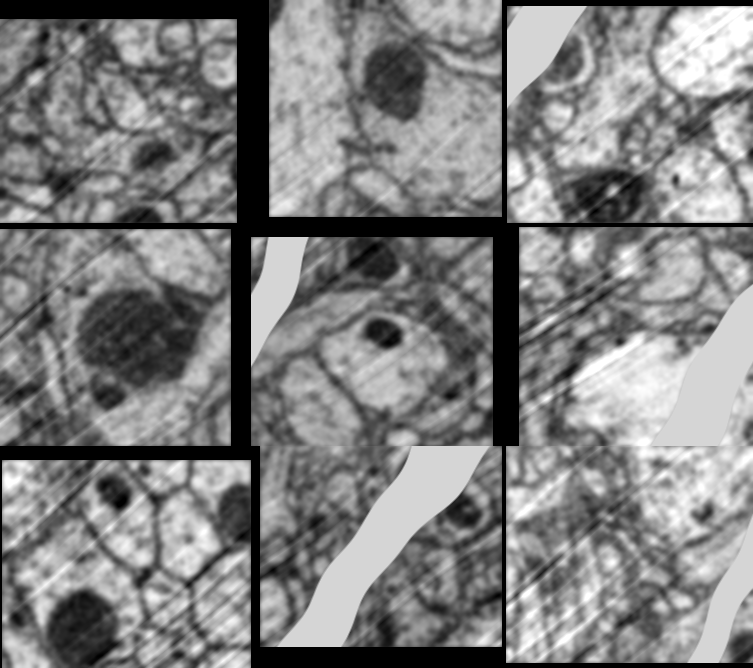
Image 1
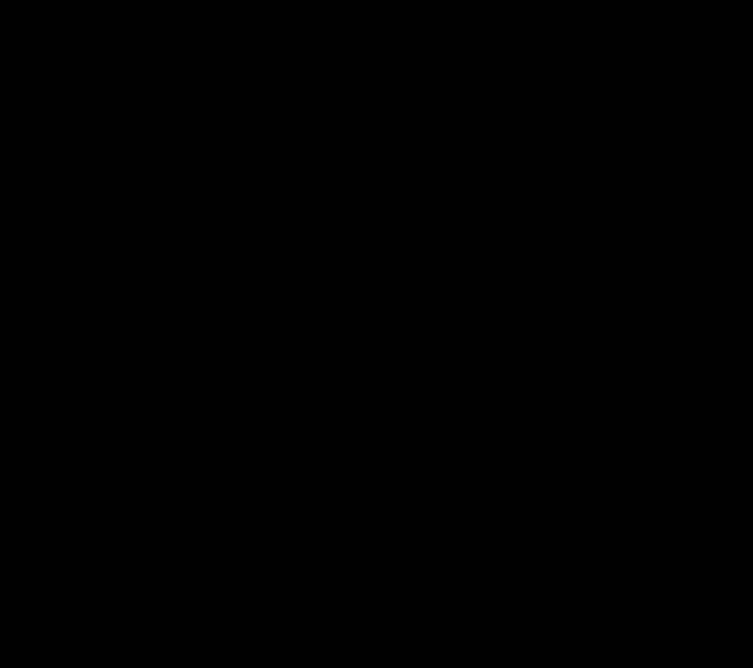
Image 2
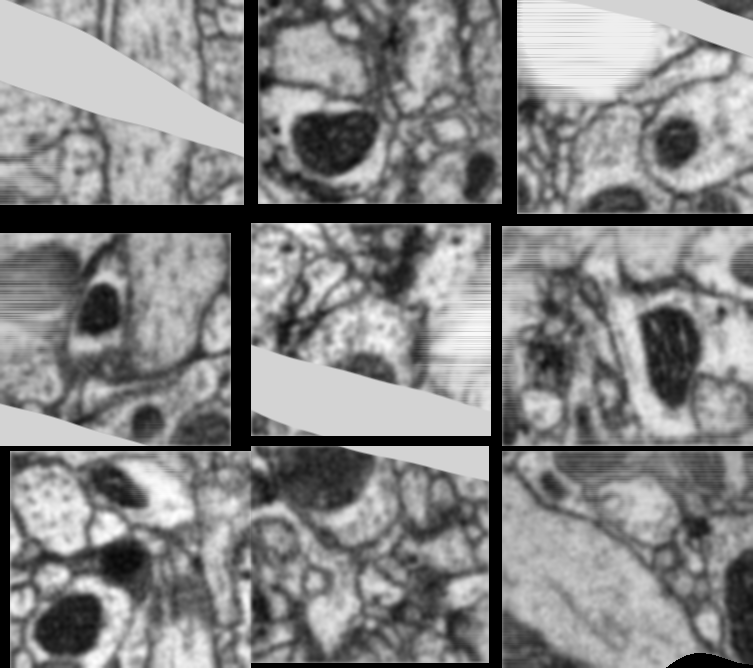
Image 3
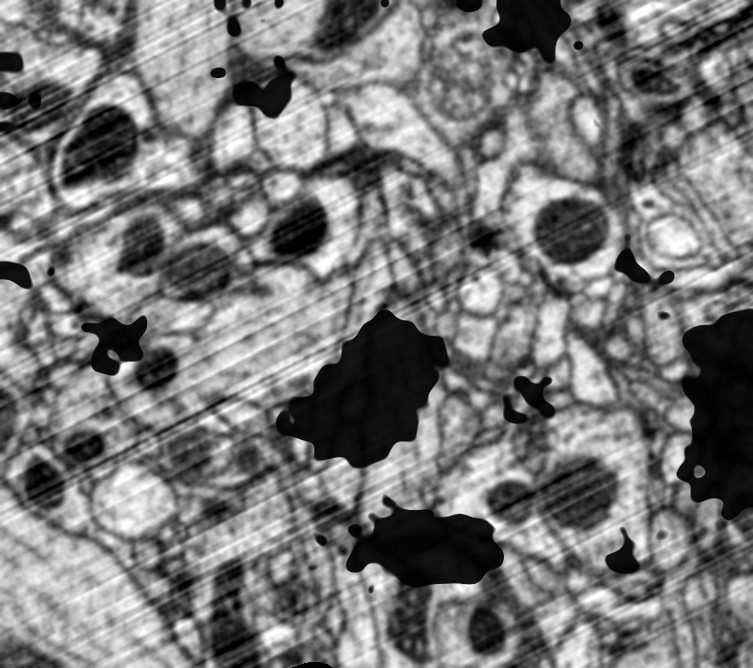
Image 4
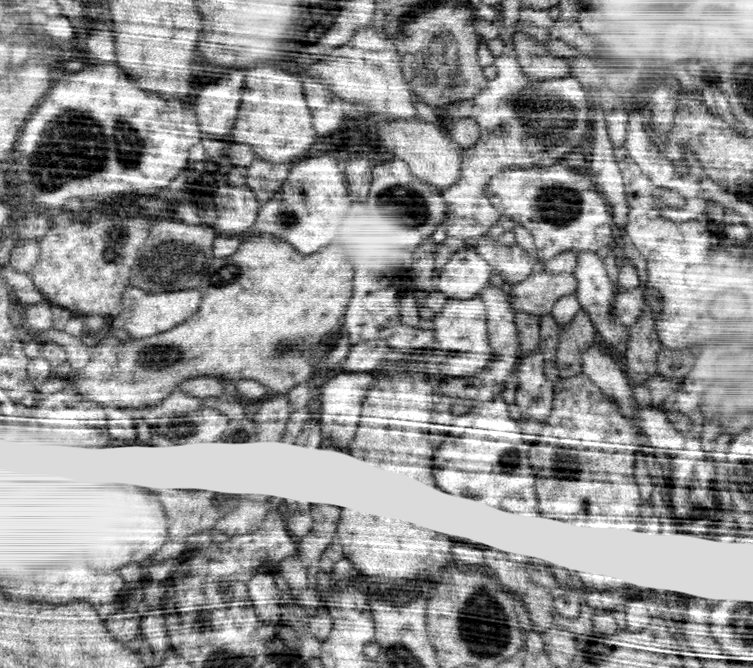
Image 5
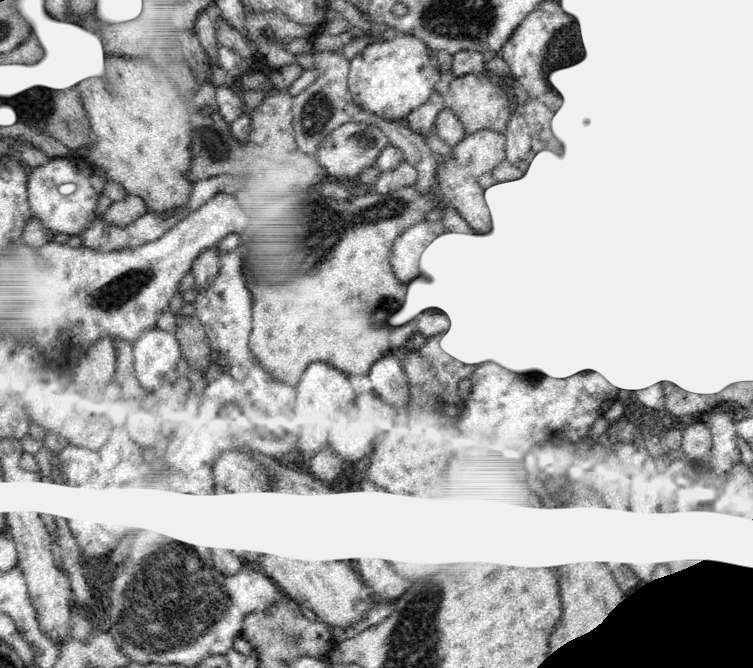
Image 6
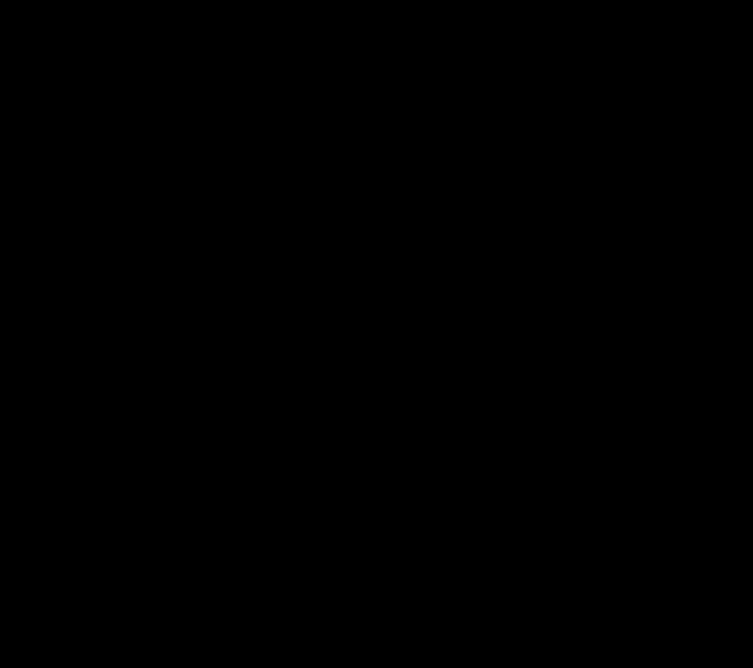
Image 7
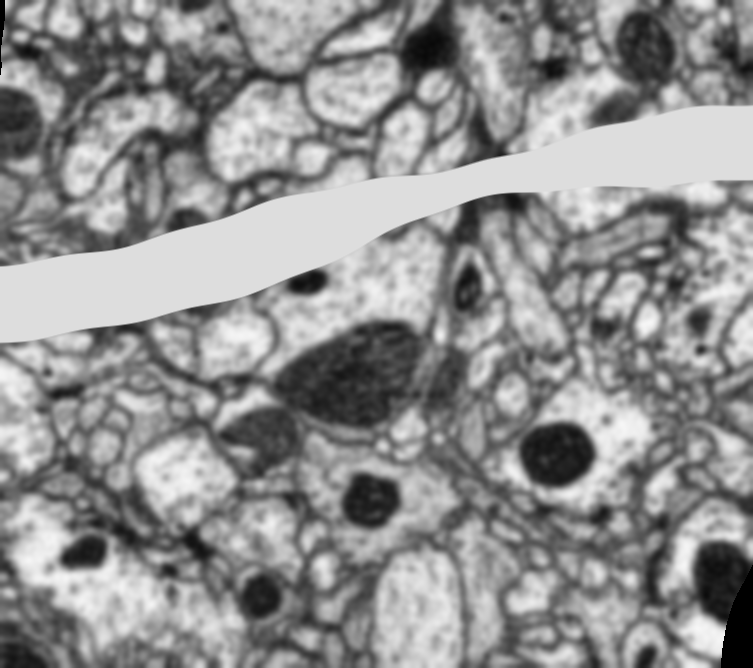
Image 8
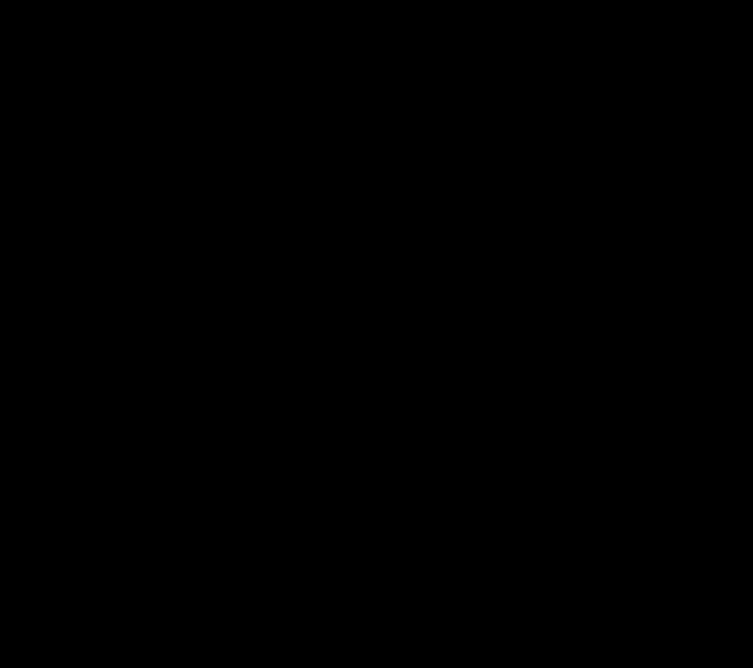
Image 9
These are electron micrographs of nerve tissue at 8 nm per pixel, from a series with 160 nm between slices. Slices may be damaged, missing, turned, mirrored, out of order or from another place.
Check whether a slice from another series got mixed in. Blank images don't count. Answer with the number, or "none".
1

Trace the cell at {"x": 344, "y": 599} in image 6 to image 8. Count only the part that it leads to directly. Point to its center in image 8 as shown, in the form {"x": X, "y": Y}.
{"x": 537, "y": 324}

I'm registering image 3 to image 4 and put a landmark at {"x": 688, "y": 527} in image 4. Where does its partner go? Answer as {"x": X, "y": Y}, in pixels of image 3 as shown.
{"x": 432, "y": 504}

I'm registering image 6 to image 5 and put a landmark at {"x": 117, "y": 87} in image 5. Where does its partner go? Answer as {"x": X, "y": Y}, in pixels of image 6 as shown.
{"x": 553, "y": 432}

